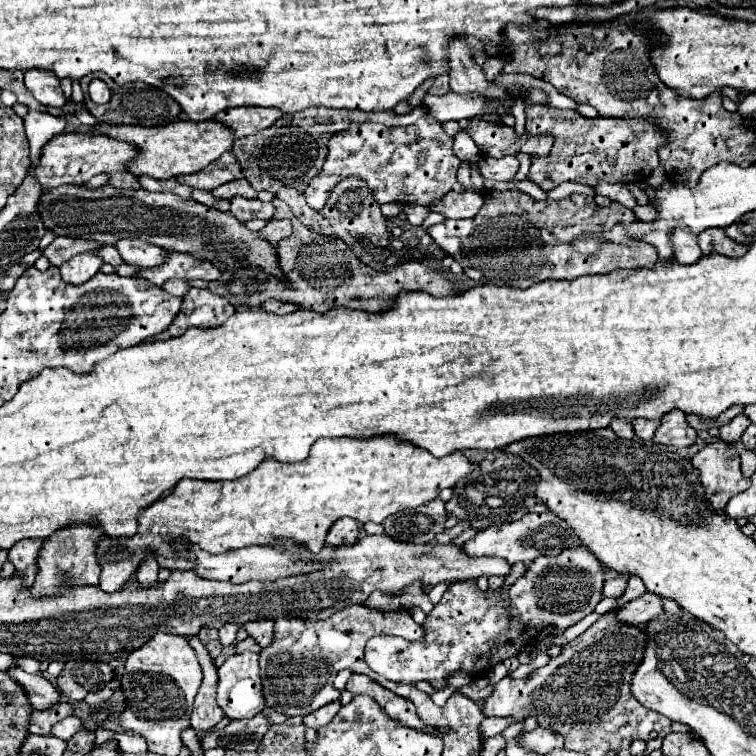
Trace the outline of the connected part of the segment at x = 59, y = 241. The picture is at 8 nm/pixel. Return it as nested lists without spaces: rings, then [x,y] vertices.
[[[57,236],[41,254],[49,260],[51,266],[61,266],[65,260],[79,252],[91,252],[93,248],[99,248],[99,244],[93,240],[79,240],[79,238],[61,238]]]

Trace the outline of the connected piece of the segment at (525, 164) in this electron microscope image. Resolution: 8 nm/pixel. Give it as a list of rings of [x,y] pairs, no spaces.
[[[522,152],[517,153],[515,156],[517,156],[520,166],[519,170],[517,171],[517,174],[513,178],[513,181],[522,181],[527,178],[527,175],[529,173],[530,168],[530,156],[527,156],[527,154],[523,154]]]

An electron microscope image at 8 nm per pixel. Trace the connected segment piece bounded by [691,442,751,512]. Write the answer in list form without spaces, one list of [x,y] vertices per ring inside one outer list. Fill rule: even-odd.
[[[707,444],[691,458],[691,464],[701,472],[699,480],[705,488],[705,498],[709,498],[715,512],[721,512],[735,494],[747,490],[751,484],[739,468],[739,456],[733,444]]]

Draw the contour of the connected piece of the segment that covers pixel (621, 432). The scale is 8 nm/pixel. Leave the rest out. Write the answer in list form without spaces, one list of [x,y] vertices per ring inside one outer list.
[[[615,418],[609,428],[611,428],[619,438],[633,438],[633,436],[635,436],[635,432],[633,432],[633,428],[631,428],[631,422],[627,422],[627,420],[623,420],[623,418]]]

